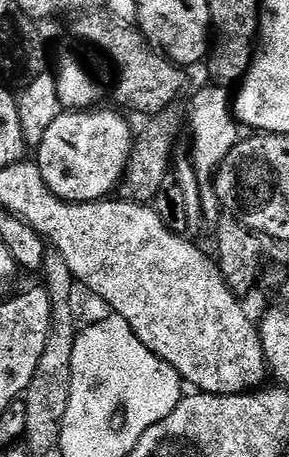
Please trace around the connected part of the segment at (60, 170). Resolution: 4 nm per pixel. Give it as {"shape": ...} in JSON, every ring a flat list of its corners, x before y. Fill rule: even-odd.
{"shape":[[71,109,57,117,53,125,49,125,41,145,37,148,37,162,41,169,41,177,45,177,45,185,58,199,66,203,97,203,112,194,111,191,120,186,127,174,127,162,133,146,133,131,118,115,120,112,99,111,100,109]]}

